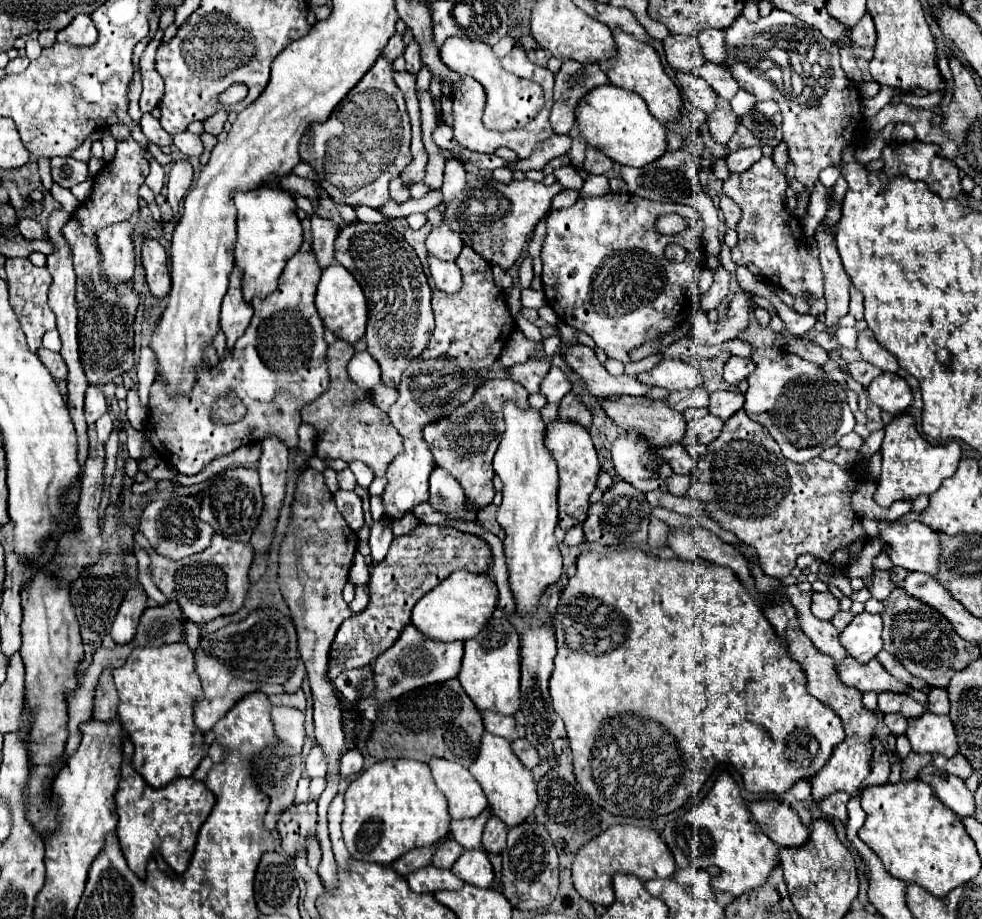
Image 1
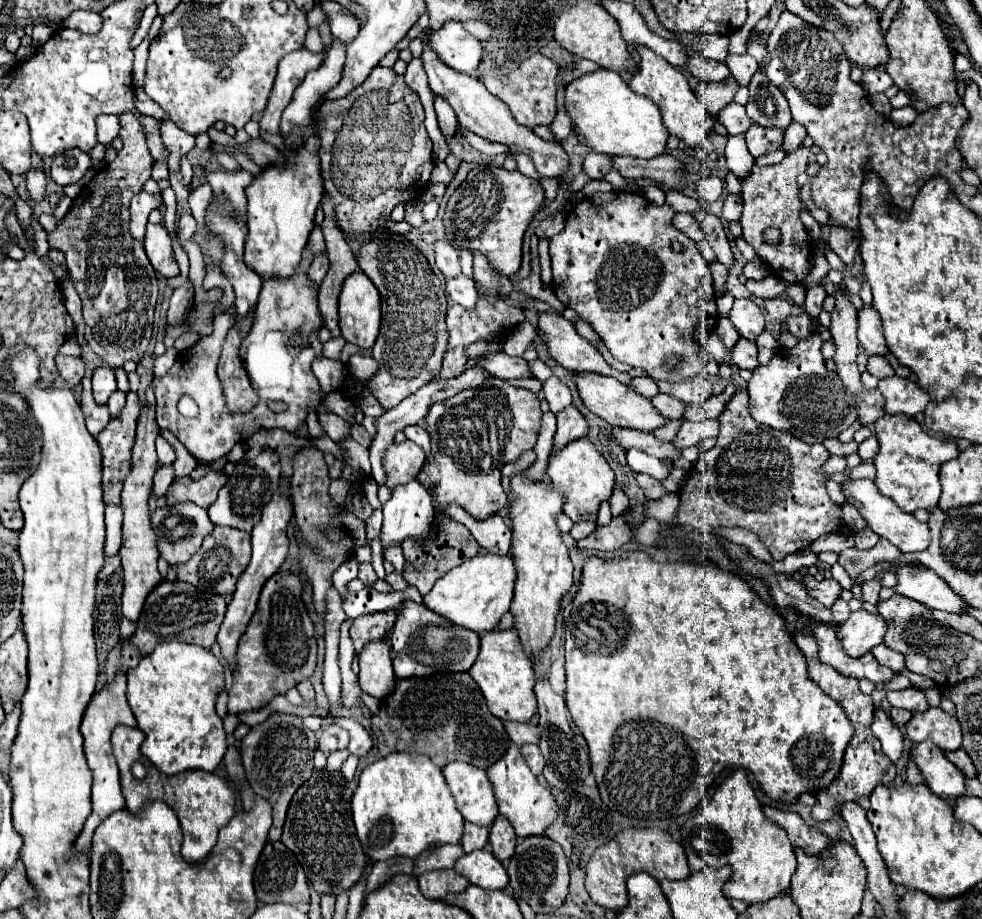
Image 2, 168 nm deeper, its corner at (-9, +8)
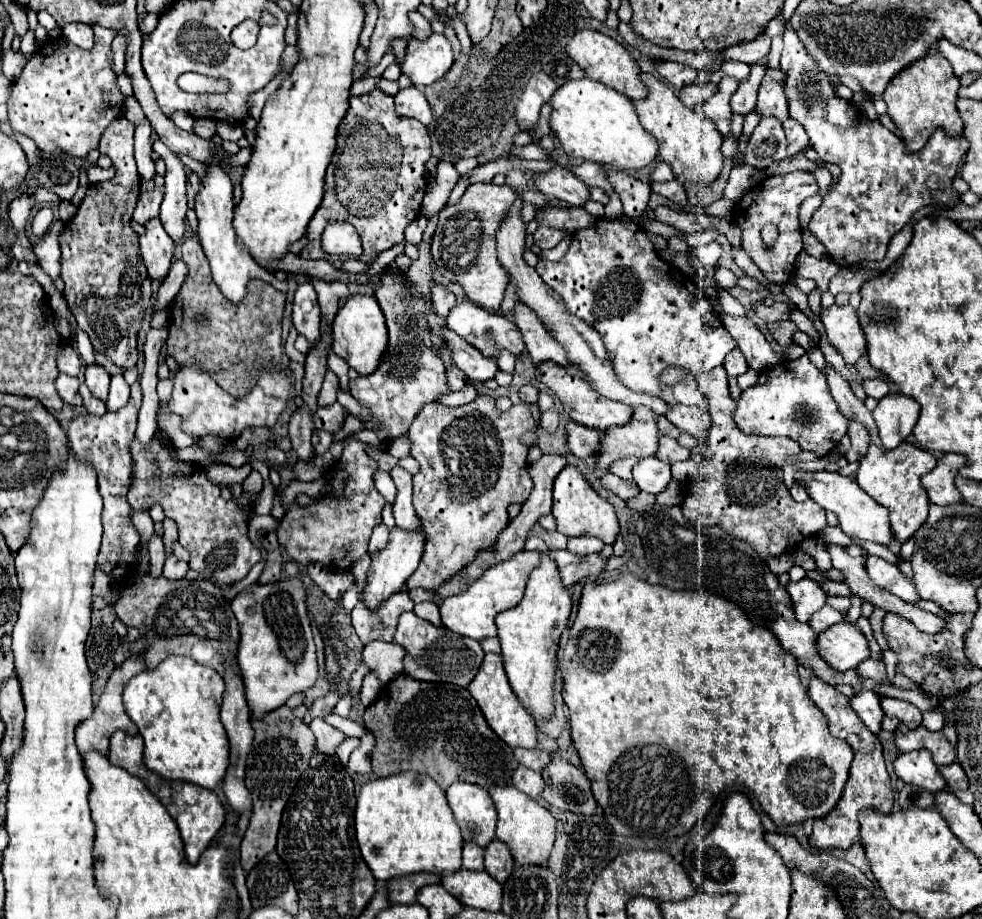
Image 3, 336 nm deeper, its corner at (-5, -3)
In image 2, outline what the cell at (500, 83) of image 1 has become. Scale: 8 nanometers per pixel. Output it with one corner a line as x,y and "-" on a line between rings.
447,21
439,31
429,33
431,47
445,65
461,73
473,73
483,59
483,43
459,21

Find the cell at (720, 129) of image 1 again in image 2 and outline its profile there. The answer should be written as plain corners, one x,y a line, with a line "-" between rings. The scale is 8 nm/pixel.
729,77
727,81
721,81
721,83
703,83
699,89
701,101
709,109
709,113
715,117
715,133
719,133
719,135
727,135
727,129
719,123
719,111
725,109
725,105
729,105
733,101
733,95
737,93
737,89
739,89
739,85
733,77

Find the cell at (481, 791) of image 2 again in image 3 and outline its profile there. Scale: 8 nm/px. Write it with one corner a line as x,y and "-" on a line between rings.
455,782
447,790
447,800
465,842
485,848
491,840
495,840
497,812
485,788
467,782

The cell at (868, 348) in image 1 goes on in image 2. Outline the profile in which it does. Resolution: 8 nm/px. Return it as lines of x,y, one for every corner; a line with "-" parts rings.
863,307
859,311
859,327
857,327
857,337
859,345
869,353
869,355
881,355
885,357
889,353
885,345
885,337
881,333
881,317
873,307

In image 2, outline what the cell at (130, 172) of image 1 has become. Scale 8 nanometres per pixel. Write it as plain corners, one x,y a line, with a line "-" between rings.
123,113
119,115
119,123
123,149
111,163
95,173
73,201
63,223
47,235
49,245
63,251
67,257
67,269
83,301
87,343
111,369
123,367
123,363
131,359
137,363
145,355
157,303
157,273
143,245
129,235
129,201
151,177
155,161
147,149
137,115

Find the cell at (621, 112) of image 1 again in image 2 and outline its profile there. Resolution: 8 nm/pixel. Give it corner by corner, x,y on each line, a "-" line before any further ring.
601,69
573,79
567,85
565,105
579,141
597,153
653,159
665,151
669,131
663,125
657,105
645,95
635,93
615,71

